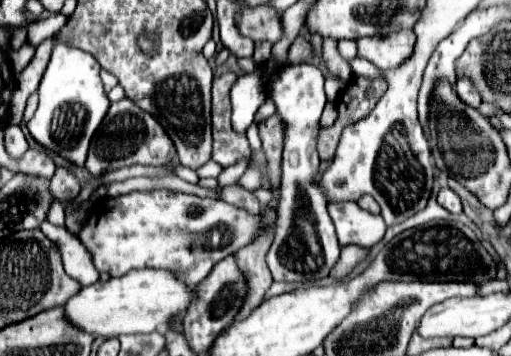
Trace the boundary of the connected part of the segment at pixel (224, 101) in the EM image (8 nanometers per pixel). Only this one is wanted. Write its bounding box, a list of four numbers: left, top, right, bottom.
[212,73,250,167]

